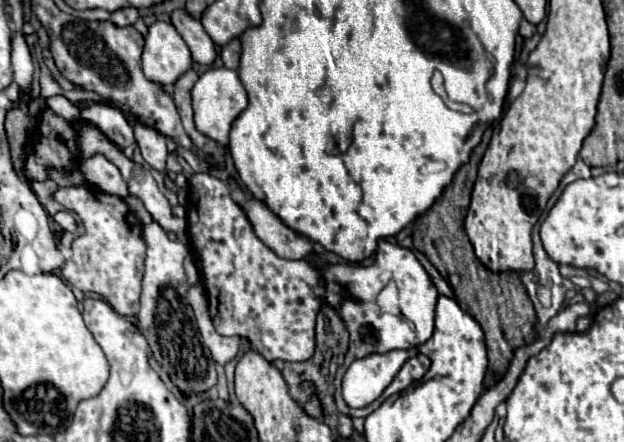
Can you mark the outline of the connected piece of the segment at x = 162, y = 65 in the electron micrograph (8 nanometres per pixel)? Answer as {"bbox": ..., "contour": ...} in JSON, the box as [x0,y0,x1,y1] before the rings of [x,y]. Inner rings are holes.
{"bbox":[143,21,191,85],"contour":[[[155,21],[149,27],[143,49],[143,73],[159,85],[175,83],[181,73],[191,69],[191,53],[183,37],[167,21]]]}

